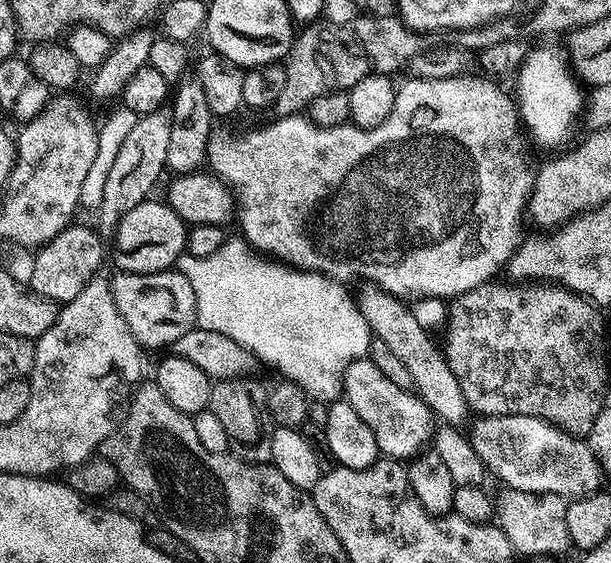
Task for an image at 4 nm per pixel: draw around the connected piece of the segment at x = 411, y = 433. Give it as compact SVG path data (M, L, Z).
M370 357L358 358L347 365L343 373L342 397L353 408L353 412L357 412L357 416L361 416L361 420L373 428L380 455L411 460L432 441L437 422L429 407L417 393L397 388L397 384L393 384L389 376L384 376Z

